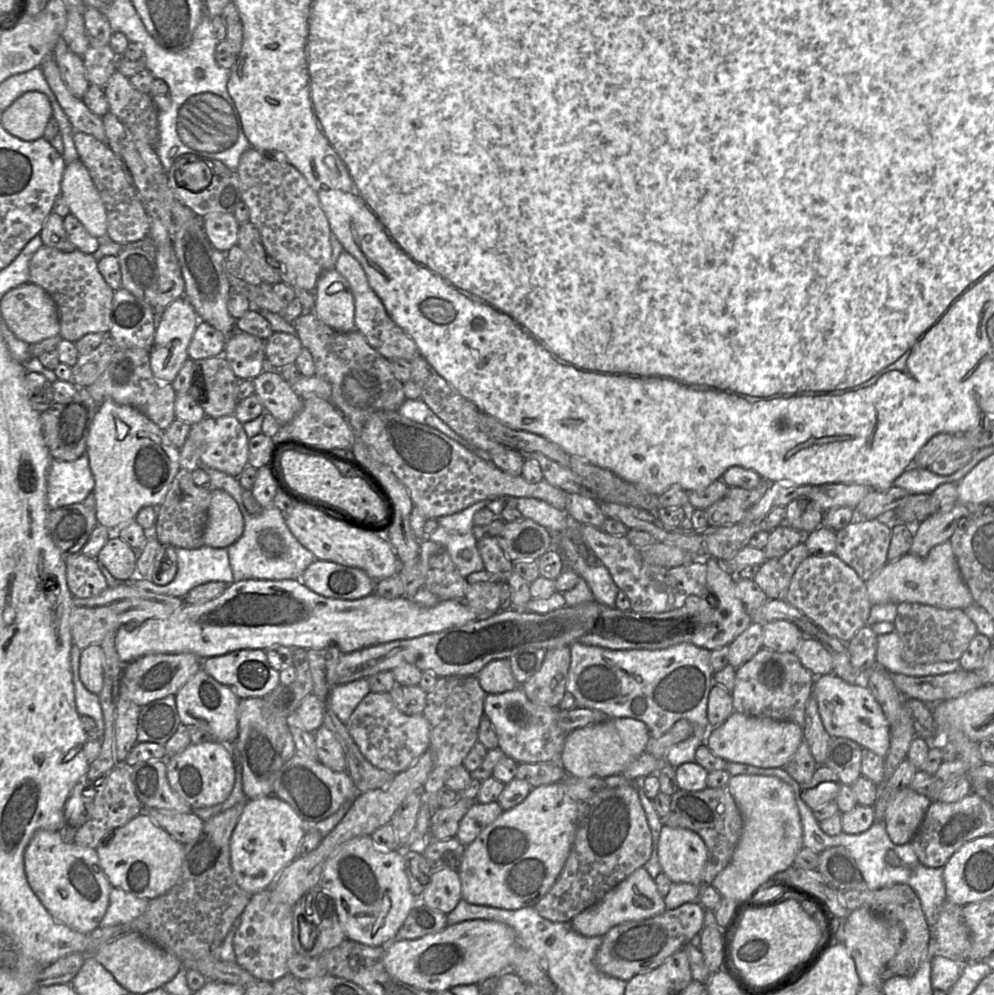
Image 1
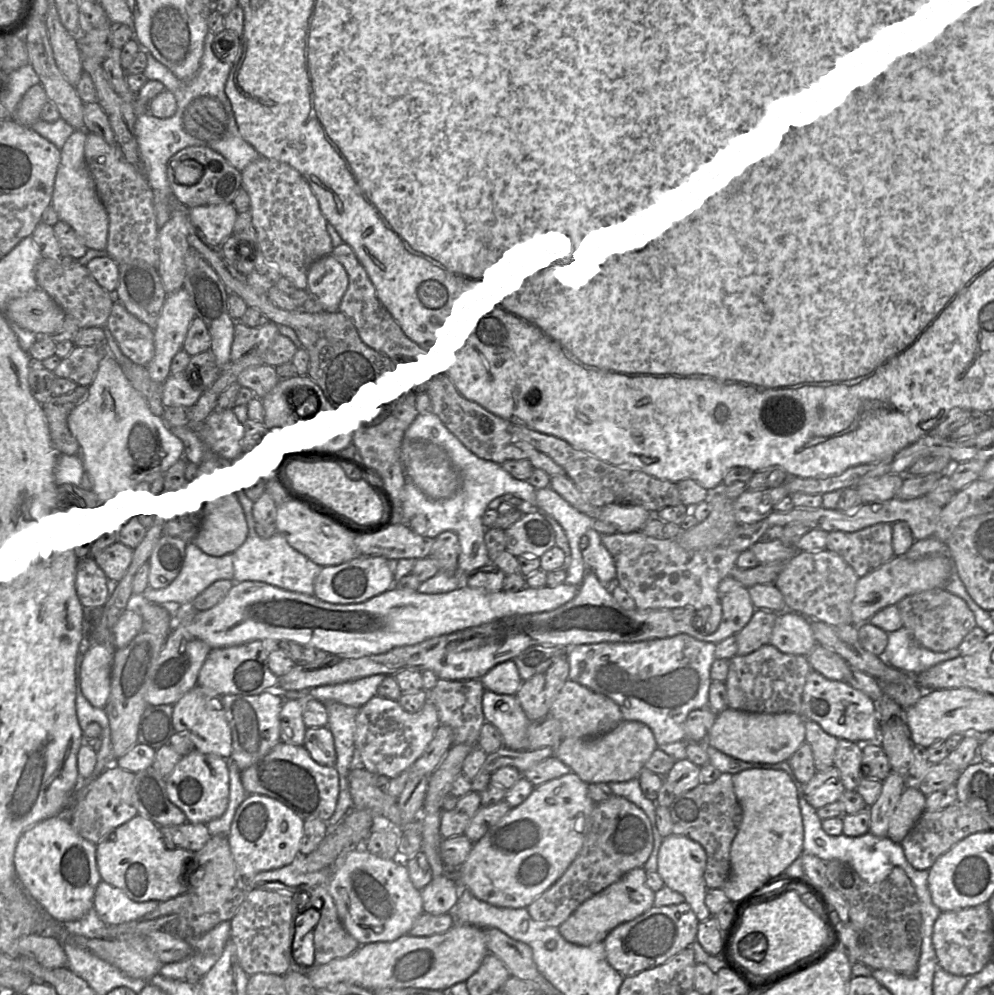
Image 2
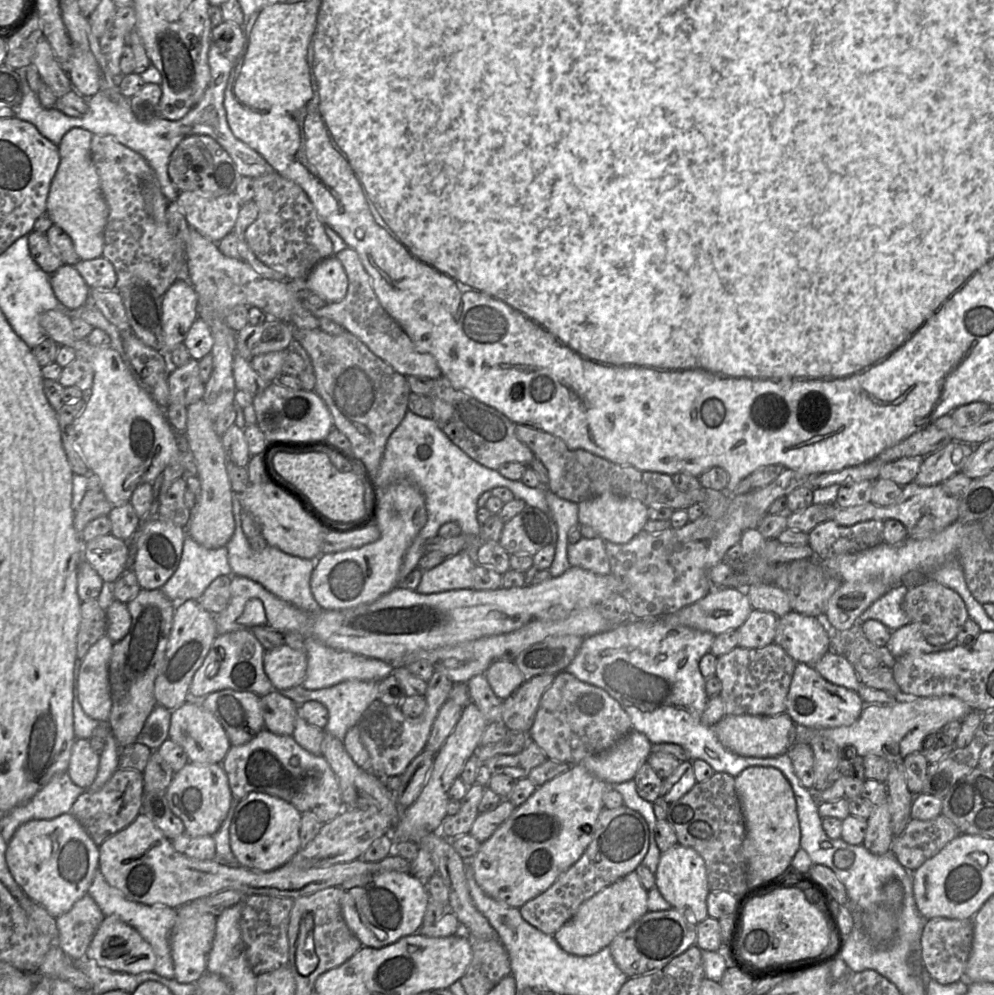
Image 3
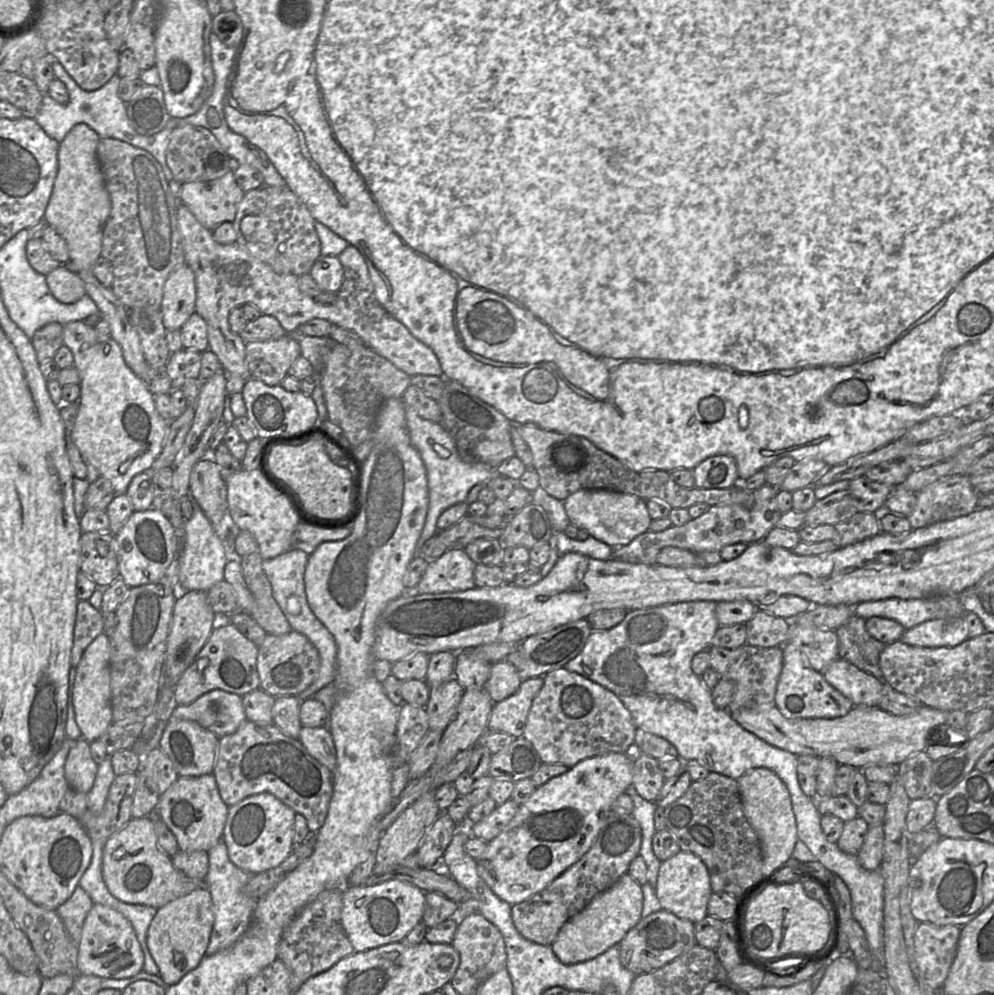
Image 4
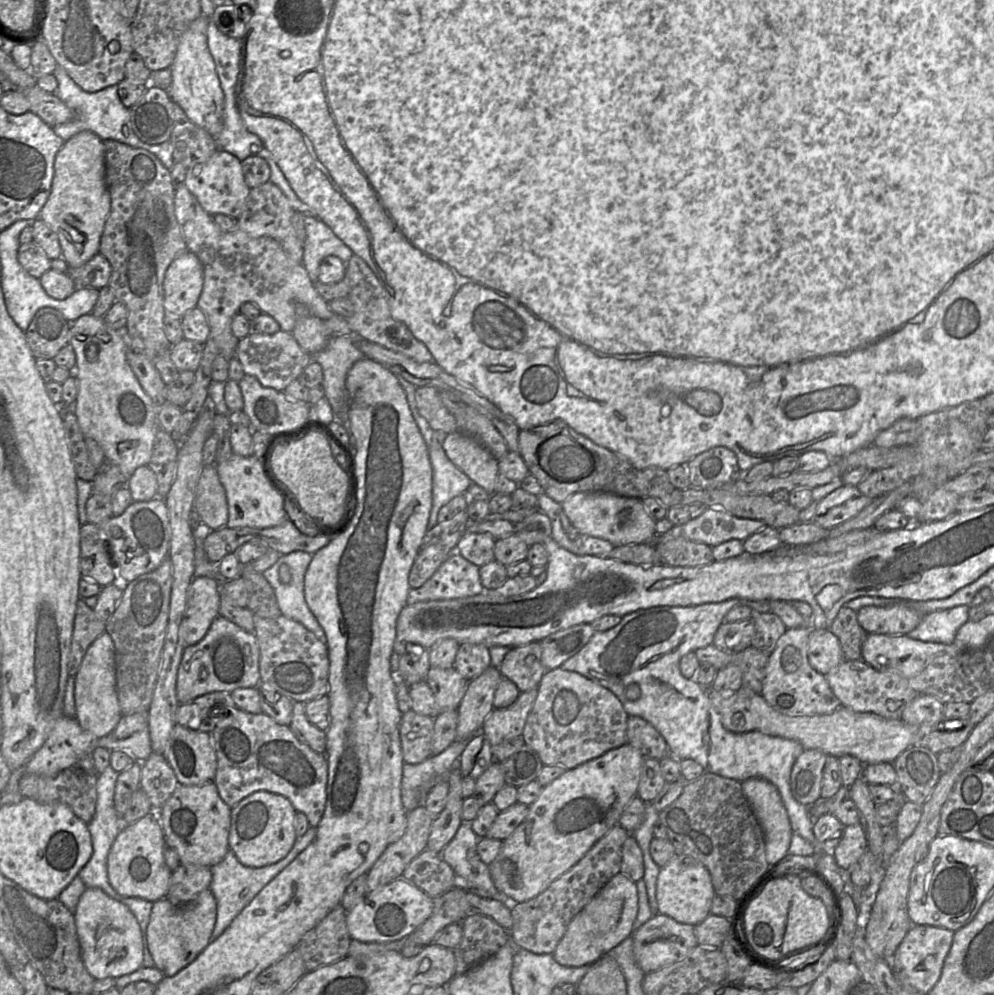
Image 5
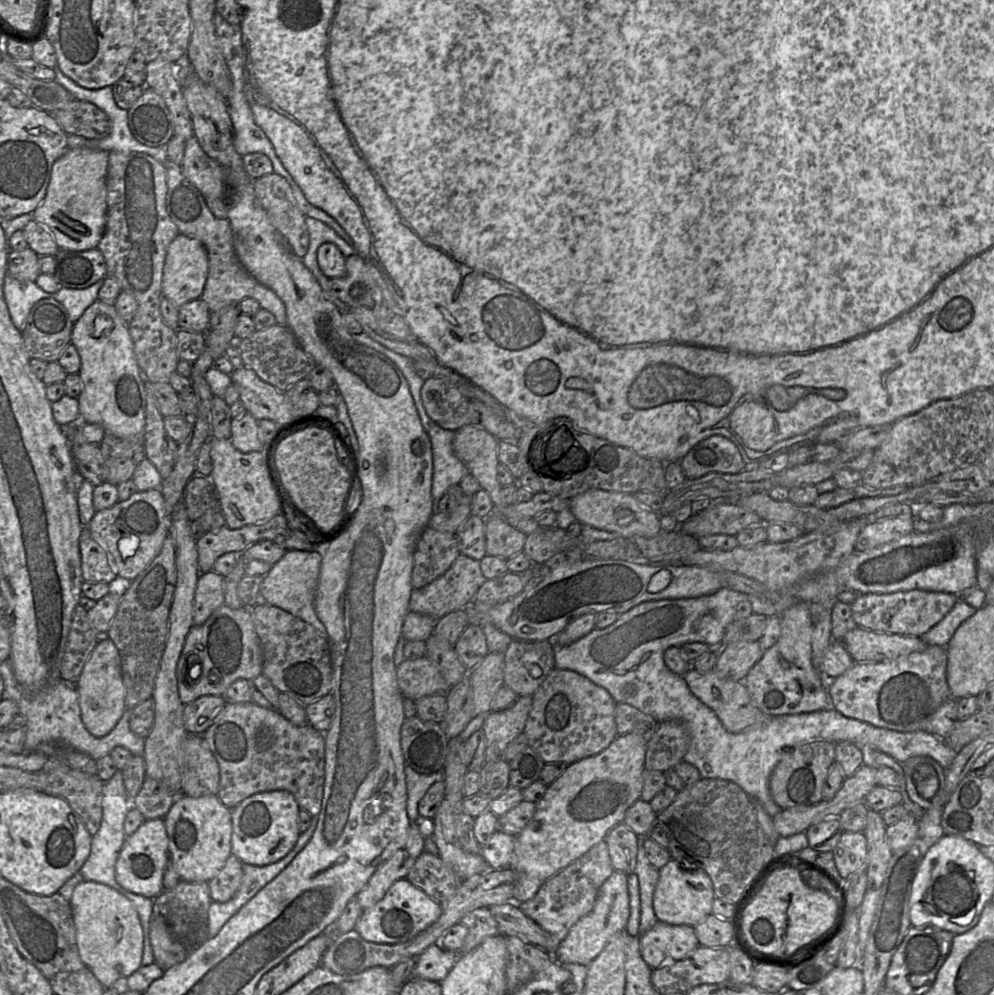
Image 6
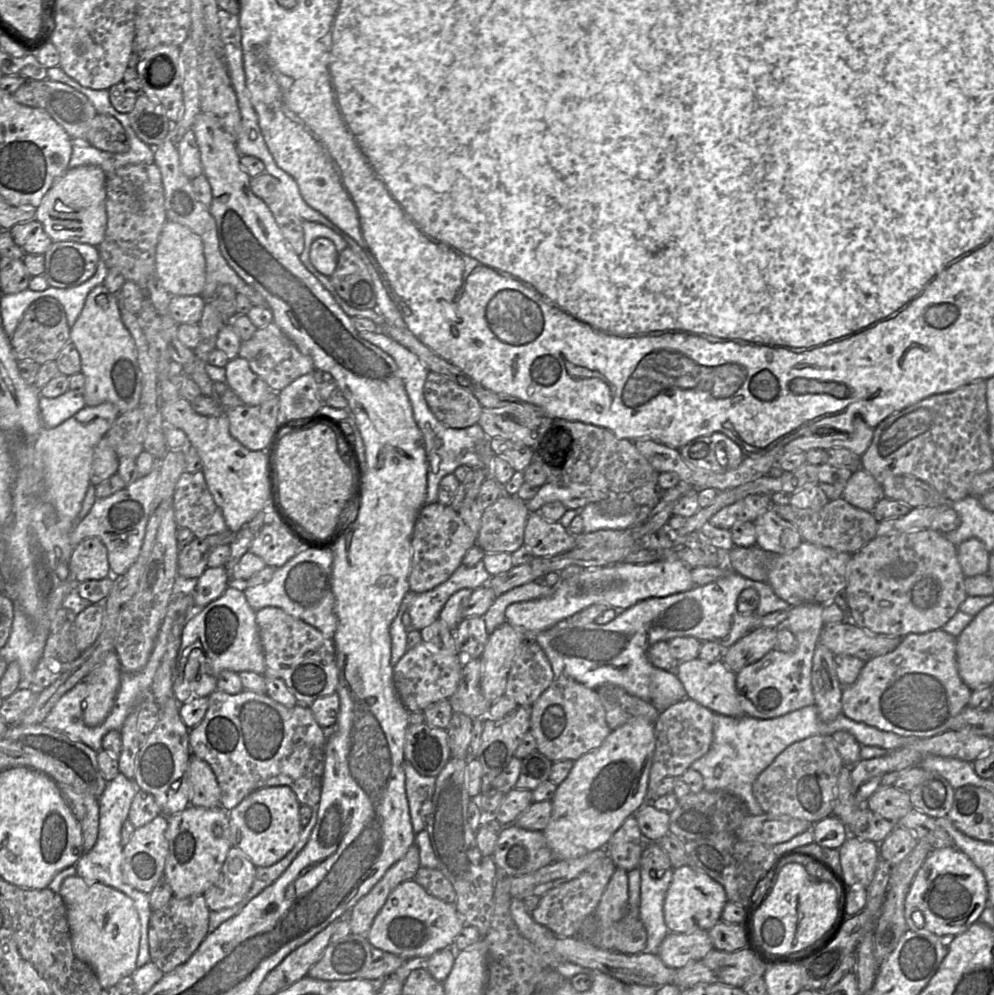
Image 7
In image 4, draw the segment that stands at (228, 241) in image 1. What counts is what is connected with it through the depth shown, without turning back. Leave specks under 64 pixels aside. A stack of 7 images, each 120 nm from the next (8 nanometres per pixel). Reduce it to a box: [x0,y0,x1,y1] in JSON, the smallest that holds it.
[180,170,244,231]

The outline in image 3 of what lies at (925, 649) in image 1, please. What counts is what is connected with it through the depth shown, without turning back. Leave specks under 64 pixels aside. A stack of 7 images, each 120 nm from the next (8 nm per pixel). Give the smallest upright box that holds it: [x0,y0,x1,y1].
[902,580,969,645]

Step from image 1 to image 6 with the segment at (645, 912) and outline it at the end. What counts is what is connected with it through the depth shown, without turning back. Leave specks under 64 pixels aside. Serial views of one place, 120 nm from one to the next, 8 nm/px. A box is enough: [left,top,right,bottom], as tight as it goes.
[553,871,630,966]

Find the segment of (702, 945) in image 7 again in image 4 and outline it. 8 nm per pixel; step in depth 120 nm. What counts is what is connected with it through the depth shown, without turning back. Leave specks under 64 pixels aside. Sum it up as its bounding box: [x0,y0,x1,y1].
[619,909,696,975]

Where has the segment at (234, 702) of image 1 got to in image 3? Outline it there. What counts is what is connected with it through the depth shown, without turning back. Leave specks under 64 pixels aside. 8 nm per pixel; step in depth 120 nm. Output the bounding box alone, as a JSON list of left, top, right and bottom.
[169,698,231,765]

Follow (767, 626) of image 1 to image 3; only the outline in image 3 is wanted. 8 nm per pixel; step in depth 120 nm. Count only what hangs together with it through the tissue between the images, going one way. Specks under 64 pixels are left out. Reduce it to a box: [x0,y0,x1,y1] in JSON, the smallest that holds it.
[774,611,832,666]

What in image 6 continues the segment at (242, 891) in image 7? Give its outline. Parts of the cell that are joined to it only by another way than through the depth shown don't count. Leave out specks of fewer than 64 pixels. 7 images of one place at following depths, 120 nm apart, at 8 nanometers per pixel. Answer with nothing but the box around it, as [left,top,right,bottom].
[208,855,242,903]

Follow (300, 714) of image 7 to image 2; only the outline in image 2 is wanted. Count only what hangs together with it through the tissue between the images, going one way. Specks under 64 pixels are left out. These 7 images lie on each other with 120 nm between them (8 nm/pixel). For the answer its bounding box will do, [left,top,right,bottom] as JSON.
[240,742,340,821]

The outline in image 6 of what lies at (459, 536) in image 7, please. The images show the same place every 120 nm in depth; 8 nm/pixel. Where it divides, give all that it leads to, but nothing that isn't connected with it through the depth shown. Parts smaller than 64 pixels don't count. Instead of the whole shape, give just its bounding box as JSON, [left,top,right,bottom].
[412,526,459,588]

